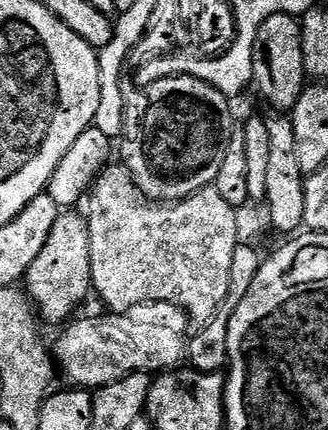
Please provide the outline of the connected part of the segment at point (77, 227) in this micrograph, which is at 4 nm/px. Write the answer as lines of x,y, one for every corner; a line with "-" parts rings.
67,210
59,215
25,277
25,291
30,296
38,315
51,324
62,325
70,321
71,308
75,308
88,295
92,295
91,259
89,258
89,226
86,215

